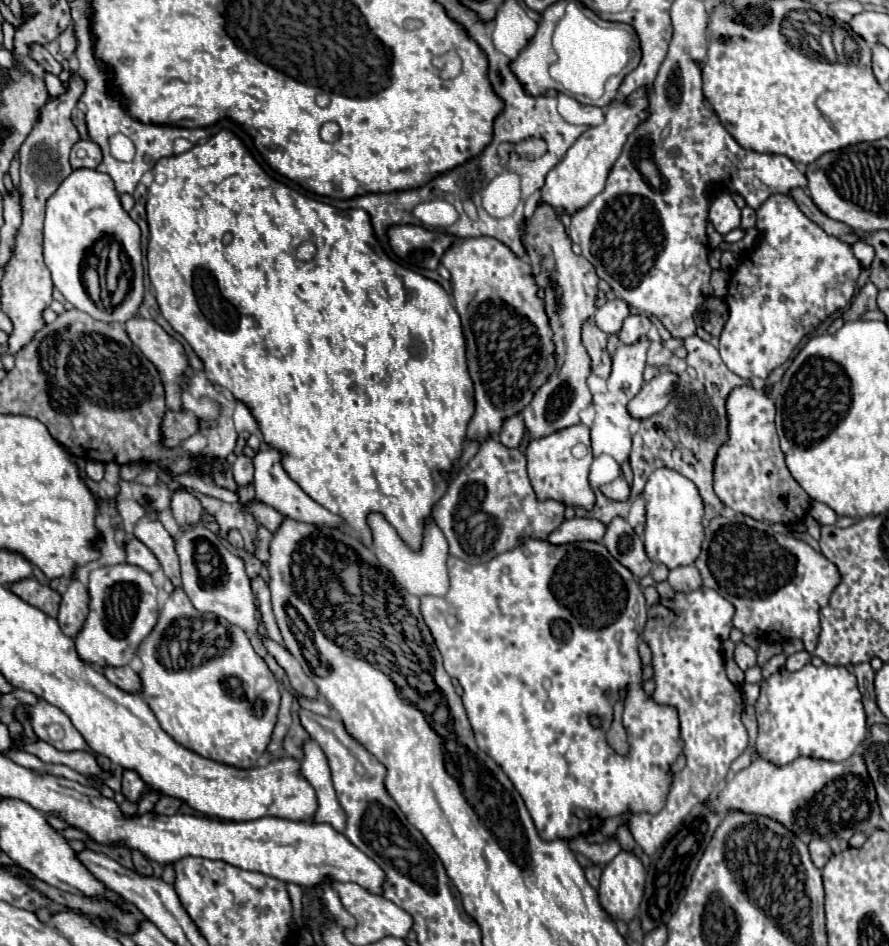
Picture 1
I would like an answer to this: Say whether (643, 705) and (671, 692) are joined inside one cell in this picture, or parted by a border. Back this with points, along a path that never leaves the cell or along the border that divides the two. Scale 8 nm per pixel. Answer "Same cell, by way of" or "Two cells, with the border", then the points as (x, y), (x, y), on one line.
Two cells, with the border (653, 696), (653, 699), (658, 704), (671, 704), (673, 707), (677, 708), (680, 721), (680, 734), (681, 739), (683, 740), (683, 753)

